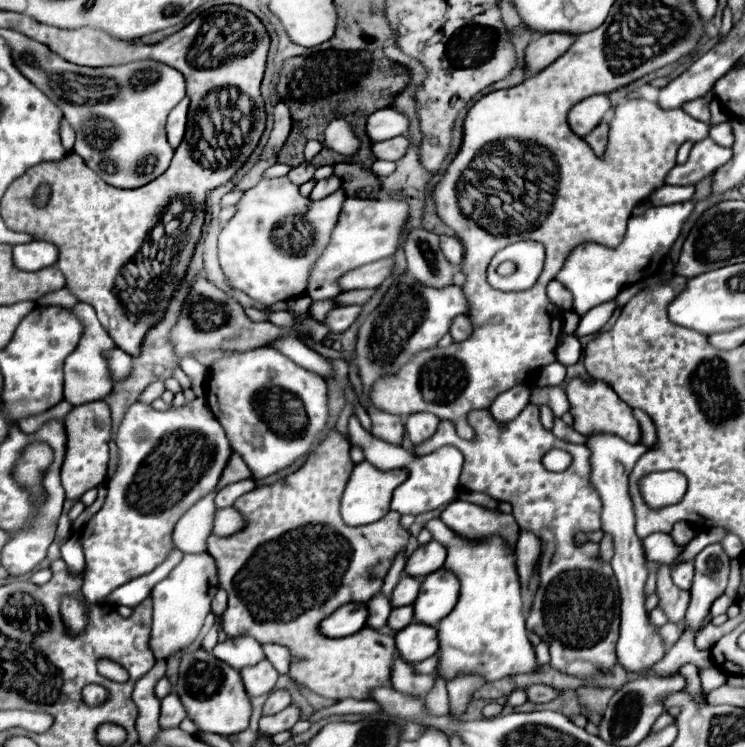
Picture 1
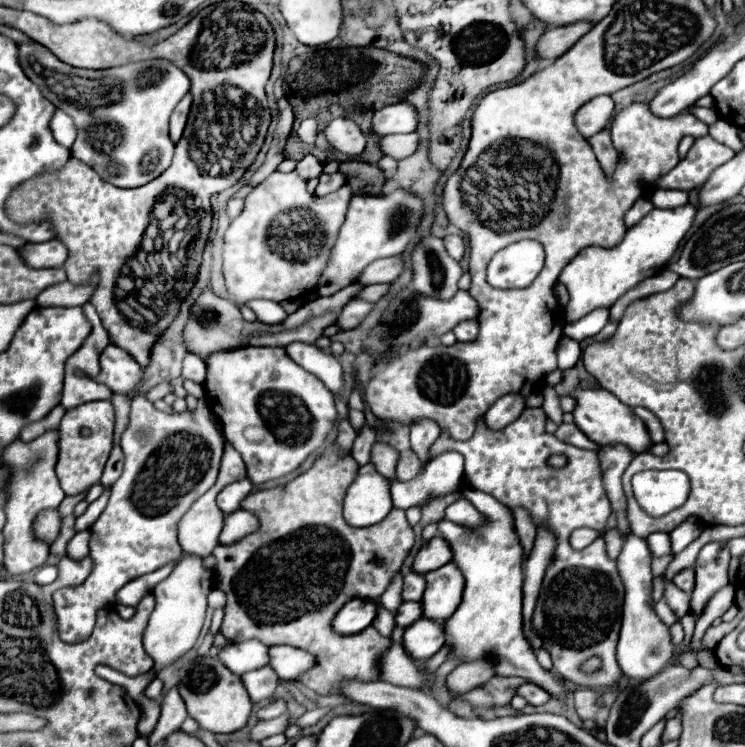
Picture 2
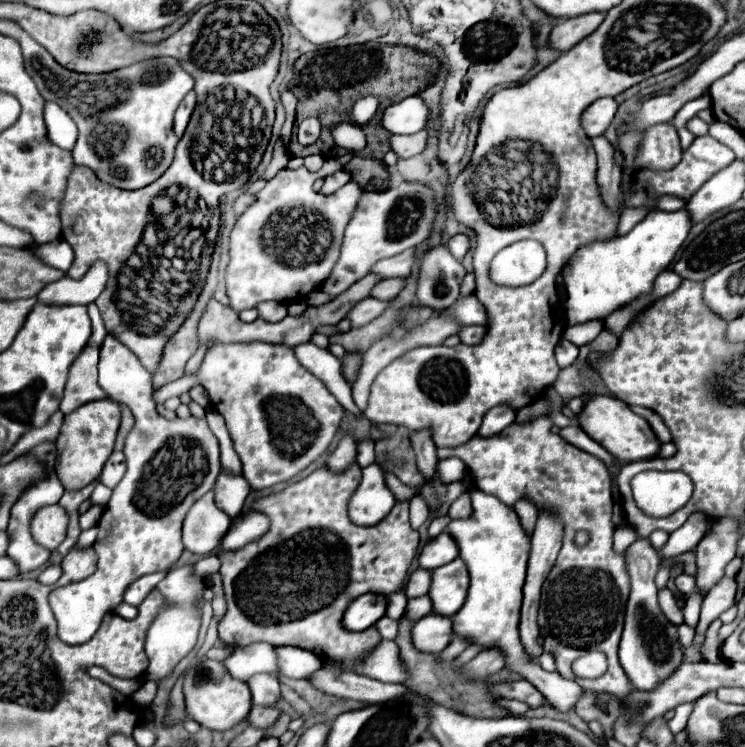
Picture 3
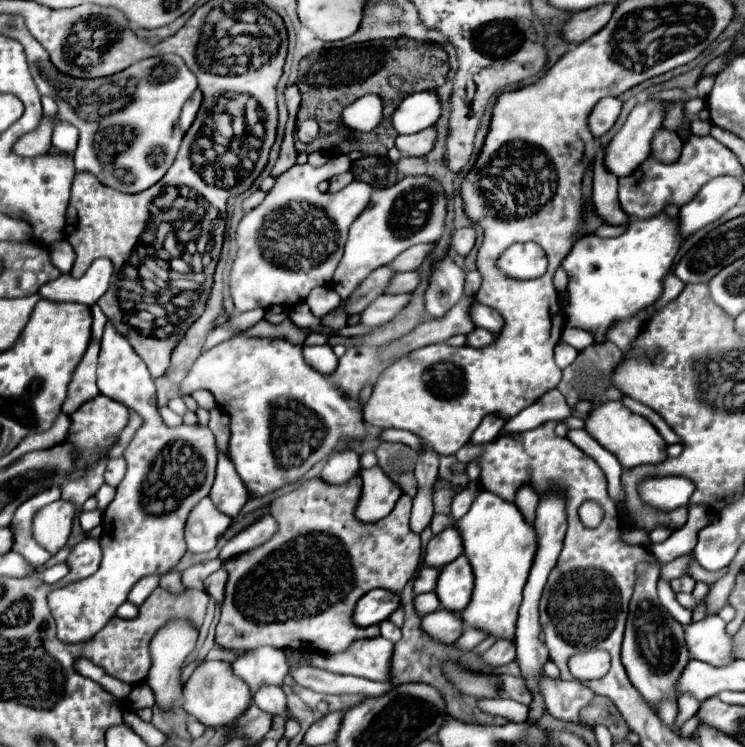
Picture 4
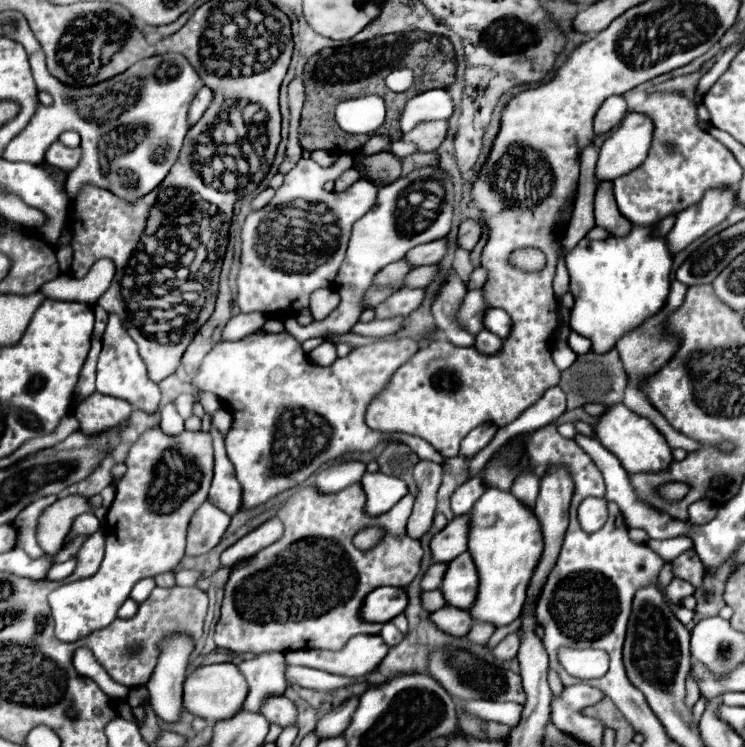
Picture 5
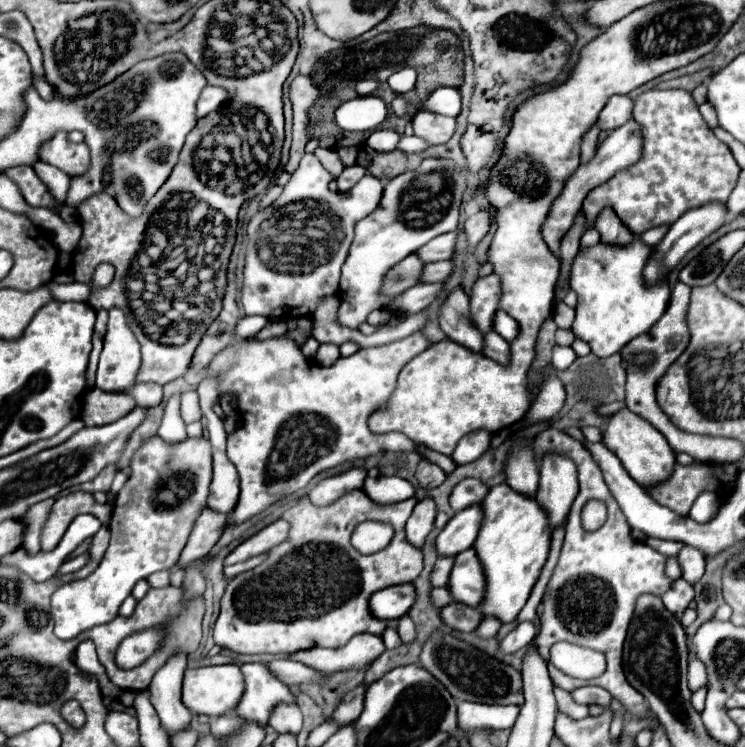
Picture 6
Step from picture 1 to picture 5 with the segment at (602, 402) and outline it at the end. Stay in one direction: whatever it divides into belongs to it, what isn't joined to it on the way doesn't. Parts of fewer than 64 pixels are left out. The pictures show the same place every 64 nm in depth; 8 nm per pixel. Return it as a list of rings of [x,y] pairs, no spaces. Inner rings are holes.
[[[624,404],[610,406],[608,412],[600,416],[600,422],[596,424],[596,436],[604,448],[608,448],[612,454],[618,456],[628,474],[662,472],[668,470],[672,462],[672,448],[668,446],[664,436],[650,424],[650,420],[624,408]]]

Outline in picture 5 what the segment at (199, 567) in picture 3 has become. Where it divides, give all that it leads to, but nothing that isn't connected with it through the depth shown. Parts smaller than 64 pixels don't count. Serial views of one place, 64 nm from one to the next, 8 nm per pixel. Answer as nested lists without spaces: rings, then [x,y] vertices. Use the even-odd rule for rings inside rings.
[[[178,570],[176,586],[196,586],[198,578],[202,578],[202,572],[198,572],[198,570]]]

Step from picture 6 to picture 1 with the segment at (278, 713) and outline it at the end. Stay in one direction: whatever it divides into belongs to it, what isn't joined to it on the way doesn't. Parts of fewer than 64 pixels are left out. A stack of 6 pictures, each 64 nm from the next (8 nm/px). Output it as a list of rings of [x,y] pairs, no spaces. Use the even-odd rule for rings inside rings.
[[[262,660],[256,666],[248,666],[240,674],[242,674],[248,696],[252,696],[252,698],[272,692],[274,684],[278,680],[278,672],[274,670],[274,666],[268,660]]]

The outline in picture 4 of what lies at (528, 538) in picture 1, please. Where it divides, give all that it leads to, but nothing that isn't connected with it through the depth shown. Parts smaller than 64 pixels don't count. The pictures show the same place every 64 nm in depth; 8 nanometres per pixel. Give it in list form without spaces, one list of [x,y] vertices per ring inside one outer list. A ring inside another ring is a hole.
[[[524,484],[524,486],[520,486],[518,492],[516,492],[516,500],[514,500],[514,502],[516,502],[516,506],[520,508],[520,512],[524,514],[524,518],[526,518],[528,522],[534,522],[534,518],[536,518],[538,500],[540,500],[540,496],[538,496],[538,492],[534,490],[532,484]]]

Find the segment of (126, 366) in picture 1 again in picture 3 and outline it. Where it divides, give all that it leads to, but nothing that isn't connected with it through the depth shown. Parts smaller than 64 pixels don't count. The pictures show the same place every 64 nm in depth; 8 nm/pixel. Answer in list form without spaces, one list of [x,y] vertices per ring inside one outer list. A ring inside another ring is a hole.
[[[106,334],[102,350],[100,350],[100,364],[98,364],[98,384],[100,388],[112,398],[114,402],[126,404],[134,418],[136,424],[130,430],[124,446],[124,456],[126,456],[126,474],[120,480],[120,484],[114,488],[110,502],[104,508],[104,514],[98,522],[100,534],[94,542],[94,548],[98,552],[98,568],[92,576],[88,576],[82,582],[68,584],[62,588],[56,588],[50,592],[50,608],[58,620],[58,638],[68,644],[84,644],[88,642],[94,632],[98,630],[102,618],[112,612],[124,596],[124,590],[138,580],[144,574],[152,572],[162,572],[170,570],[174,562],[180,558],[184,552],[182,544],[182,522],[190,506],[202,498],[206,492],[212,490],[216,476],[220,474],[220,450],[218,450],[218,440],[208,428],[206,420],[190,418],[190,420],[166,420],[156,412],[154,402],[152,376],[150,372],[140,364],[138,356],[130,352],[120,340],[116,340],[112,334]]]

